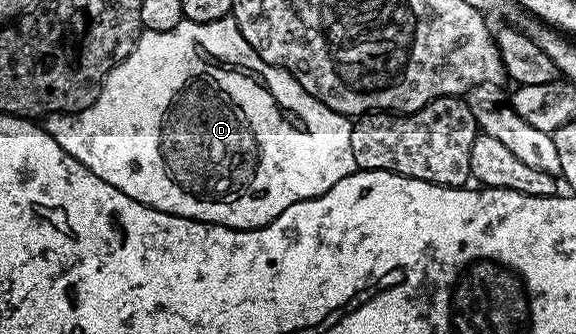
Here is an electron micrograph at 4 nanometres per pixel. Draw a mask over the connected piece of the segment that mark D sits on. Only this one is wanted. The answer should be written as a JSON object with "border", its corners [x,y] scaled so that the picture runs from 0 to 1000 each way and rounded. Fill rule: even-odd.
{"border":[[[403,51],[373,60],[366,72],[339,72],[313,66],[297,96],[262,96],[252,90],[238,117],[234,144],[182,231],[165,311],[144,323],[134,341],[89,341],[76,356],[78,392],[116,455],[116,467],[130,467],[137,491],[158,503],[172,539],[186,539],[193,563],[207,563],[227,599],[241,599],[241,611],[255,611],[276,635],[302,641],[313,653],[330,653],[347,665],[372,665],[403,689],[446,689],[465,665],[474,665],[505,611],[519,611],[526,599],[552,593],[568,578],[589,539],[611,521],[620,506],[616,467],[609,455],[609,383],[613,365],[604,350],[561,311],[547,287],[540,287],[495,210],[458,186],[422,120],[422,96],[415,96]]]}

